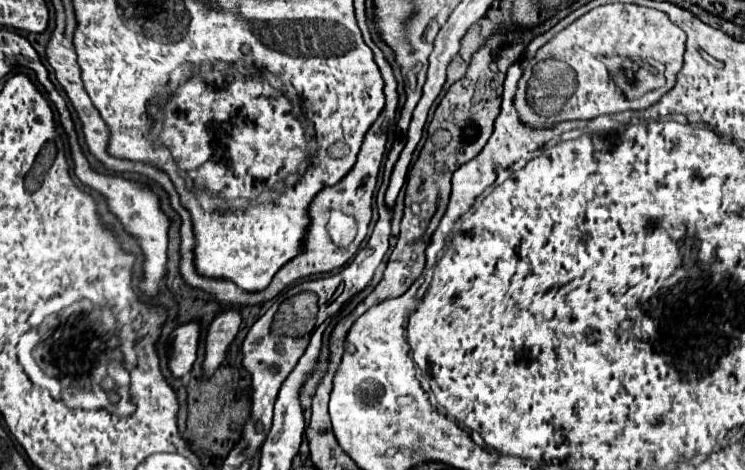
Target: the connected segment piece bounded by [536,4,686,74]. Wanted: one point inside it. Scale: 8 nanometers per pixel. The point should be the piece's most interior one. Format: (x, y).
(626, 30)

